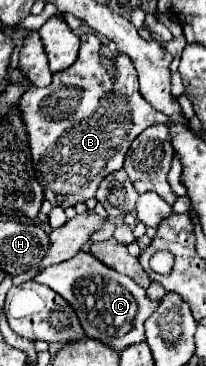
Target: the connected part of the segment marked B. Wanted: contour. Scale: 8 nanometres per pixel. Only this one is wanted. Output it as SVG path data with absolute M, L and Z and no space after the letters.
M84 34L80 40L82 40L82 46L80 46L78 60L70 68L54 74L50 86L46 86L46 88L30 86L20 102L20 106L22 106L20 112L24 118L30 148L32 148L34 168L36 168L38 180L44 186L44 198L52 206L60 206L60 208L76 206L80 202L94 198L102 178L106 178L108 174L122 168L130 142L148 126L158 124L158 122L162 122L162 124L170 122L162 112L154 110L142 98L142 94L138 90L136 68L126 54L114 56L116 80L112 80L100 62L102 60L100 40L94 34Z

